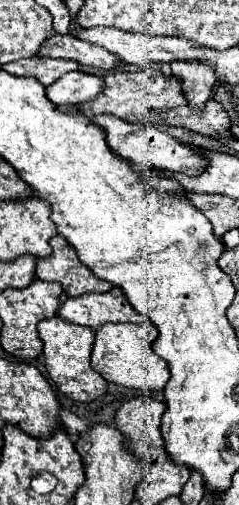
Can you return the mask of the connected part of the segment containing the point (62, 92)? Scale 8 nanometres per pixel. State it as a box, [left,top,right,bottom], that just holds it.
[46,71,104,107]

